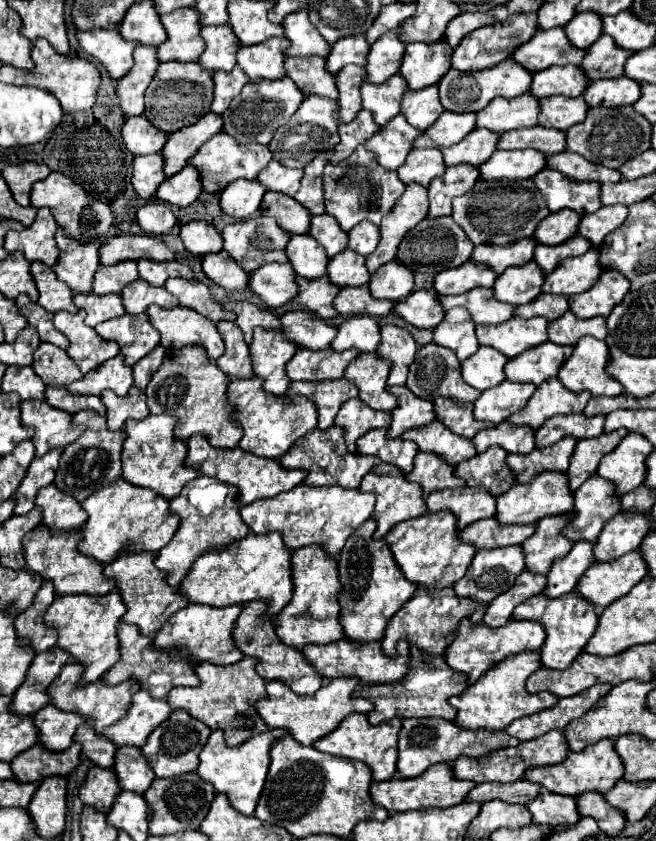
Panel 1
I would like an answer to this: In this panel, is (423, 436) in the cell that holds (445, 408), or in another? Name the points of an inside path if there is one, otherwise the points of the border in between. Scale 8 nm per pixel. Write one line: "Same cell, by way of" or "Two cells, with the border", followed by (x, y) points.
Two cells, with the border (437, 420), (445, 423), (446, 427), (454, 433), (472, 439)

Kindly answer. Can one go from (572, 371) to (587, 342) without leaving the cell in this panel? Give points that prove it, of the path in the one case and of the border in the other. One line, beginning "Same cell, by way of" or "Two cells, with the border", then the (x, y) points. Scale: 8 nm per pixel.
Same cell, by way of (574, 374)

